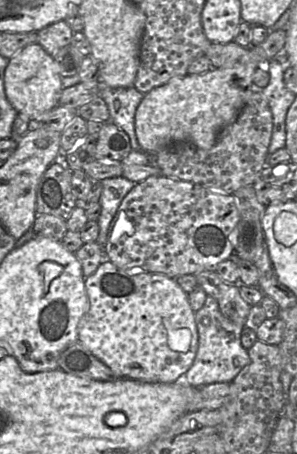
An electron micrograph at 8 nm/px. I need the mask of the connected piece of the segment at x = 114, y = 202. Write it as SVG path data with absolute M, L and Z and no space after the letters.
M114 177L102 180L102 193L100 200L101 213L99 216L99 236L96 241L103 249L106 244L108 232L113 218L115 217L118 208L124 197L137 184L125 177Z

